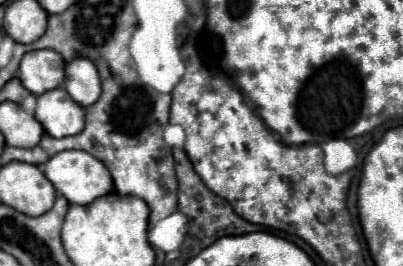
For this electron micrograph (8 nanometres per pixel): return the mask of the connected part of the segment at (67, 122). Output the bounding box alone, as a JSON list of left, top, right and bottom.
[34,87,84,139]

